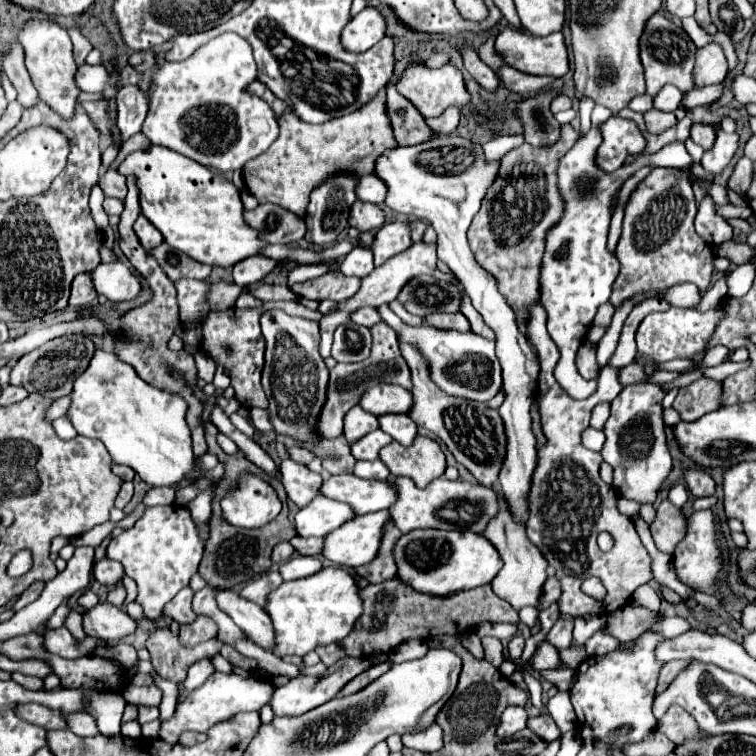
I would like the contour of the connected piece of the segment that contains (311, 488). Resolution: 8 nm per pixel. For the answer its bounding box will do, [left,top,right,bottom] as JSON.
[279,460,321,506]

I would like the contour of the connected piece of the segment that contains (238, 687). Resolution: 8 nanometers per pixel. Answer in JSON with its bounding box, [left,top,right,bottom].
[159,672,273,744]

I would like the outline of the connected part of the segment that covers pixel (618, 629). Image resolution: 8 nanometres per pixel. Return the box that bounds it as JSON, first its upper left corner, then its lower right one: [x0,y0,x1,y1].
[605,606,661,642]

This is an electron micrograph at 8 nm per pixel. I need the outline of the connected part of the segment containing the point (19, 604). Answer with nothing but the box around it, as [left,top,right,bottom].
[11,582,45,612]

